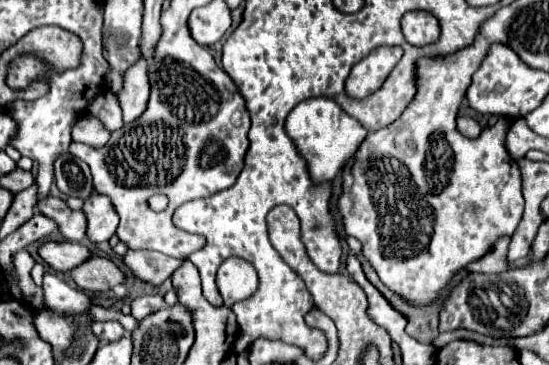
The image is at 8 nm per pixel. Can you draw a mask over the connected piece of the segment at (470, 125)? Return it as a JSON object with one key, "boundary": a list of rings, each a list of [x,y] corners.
{"boundary":[[[467,115],[457,117],[457,129],[459,129],[461,135],[465,135],[469,139],[477,138],[482,131],[479,123],[473,117],[467,117]]]}

